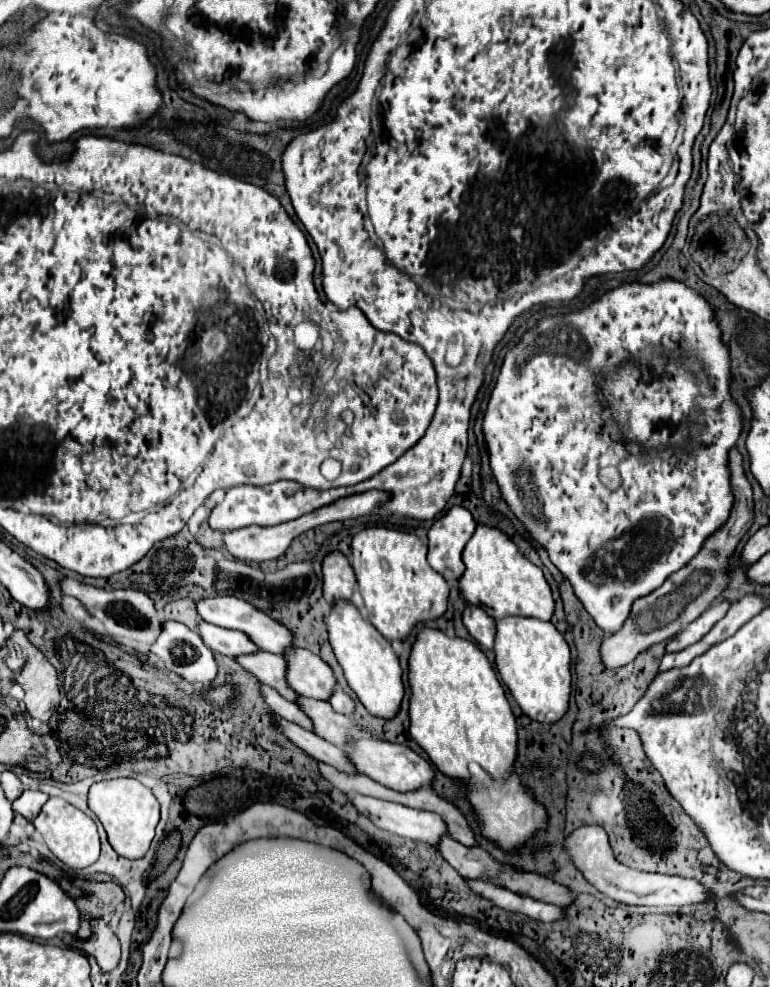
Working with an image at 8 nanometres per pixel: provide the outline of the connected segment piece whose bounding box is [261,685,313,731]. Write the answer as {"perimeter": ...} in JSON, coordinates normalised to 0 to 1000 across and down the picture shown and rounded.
{"perimeter":[[[339,694],[339,702],[342,702],[347,714],[349,714],[362,726],[368,726],[368,728],[373,728],[373,730],[378,730],[378,733],[386,733],[388,737],[394,737],[394,739],[399,739],[399,741],[406,741],[404,728],[399,728],[399,724],[396,724],[383,712],[370,710],[360,700],[352,700],[347,694]]]}

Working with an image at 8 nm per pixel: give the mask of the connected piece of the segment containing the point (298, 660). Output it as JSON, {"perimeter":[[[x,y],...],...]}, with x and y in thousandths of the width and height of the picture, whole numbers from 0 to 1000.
{"perimeter":[[[381,658],[370,664],[373,690],[391,706],[427,710],[435,698],[435,684],[419,668],[396,658]]]}

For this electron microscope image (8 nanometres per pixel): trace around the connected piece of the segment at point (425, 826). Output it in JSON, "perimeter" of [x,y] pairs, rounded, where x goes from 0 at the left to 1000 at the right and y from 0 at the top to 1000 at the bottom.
{"perimeter":[[[458,805],[456,812],[464,818],[464,822],[479,828],[492,840],[508,842],[534,852],[555,854],[565,860],[570,858],[573,848],[583,844],[578,832],[565,824],[539,822],[518,814],[474,807],[474,805]]]}

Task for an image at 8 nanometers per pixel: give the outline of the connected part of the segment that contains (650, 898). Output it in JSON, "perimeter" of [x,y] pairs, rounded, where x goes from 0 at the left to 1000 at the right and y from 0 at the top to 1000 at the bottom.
{"perimeter":[[[757,836],[749,838],[742,846],[734,848],[731,852],[731,862],[742,868],[744,876],[757,884],[757,889],[778,901],[783,907],[814,915],[814,917],[897,917],[897,915],[910,915],[921,909],[921,903],[913,901],[903,891],[887,891],[887,889],[871,889],[871,887],[858,887],[858,884],[832,884],[827,880],[817,880],[806,874],[799,872],[788,844],[783,838],[775,836]]]}

